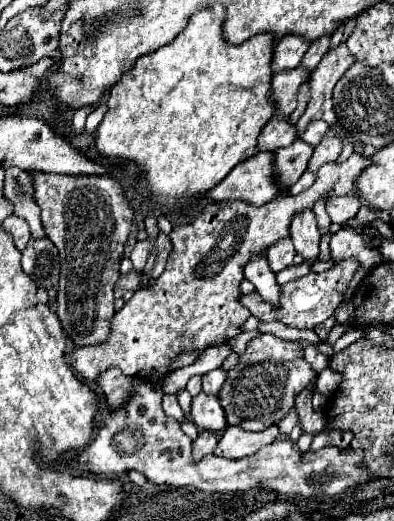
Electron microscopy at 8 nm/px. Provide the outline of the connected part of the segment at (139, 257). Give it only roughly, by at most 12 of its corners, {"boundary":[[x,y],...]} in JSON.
{"boundary":[[155,239],[137,241],[131,263],[141,273]]}

